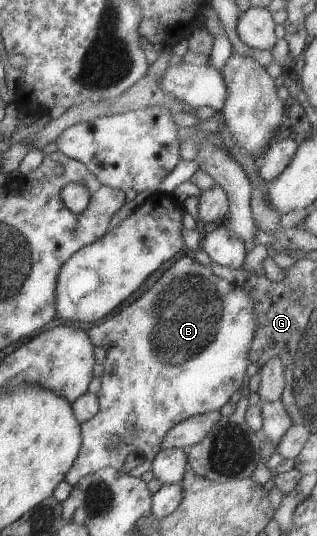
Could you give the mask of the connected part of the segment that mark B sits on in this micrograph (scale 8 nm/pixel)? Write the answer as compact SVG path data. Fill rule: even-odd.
M188 253L188 255L183 255L172 263L145 293L137 297L137 299L127 305L127 307L123 307L119 313L115 313L113 317L108 317L108 319L105 319L105 321L99 325L87 326L87 335L94 346L100 346L101 343L105 344L106 341L110 341L110 345L108 347L103 347L106 350L106 356L105 361L102 363L103 375L100 376L100 388L96 392L96 398L98 399L97 413L87 421L80 423L80 448L75 461L73 461L71 467L65 474L64 481L71 486L75 485L83 476L104 467L115 468L115 471L125 471L130 476L138 478L144 471L149 471L151 469L151 462L155 454L159 451L158 447L161 438L166 434L166 431L170 430L170 427L173 427L176 423L188 417L218 411L222 405L230 402L229 399L231 395L241 391L240 387L241 383L243 383L245 370L250 364L248 351L250 350L250 343L252 342L252 337L254 336L256 328L256 315L252 314L253 308L254 303L247 290L244 290L241 286L229 283L223 278L217 277L212 272L210 265L206 266L199 264L195 258L193 258L192 253ZM111 436L119 436L120 443L125 441L123 450L121 450L119 446L115 448L108 447L108 441Z

